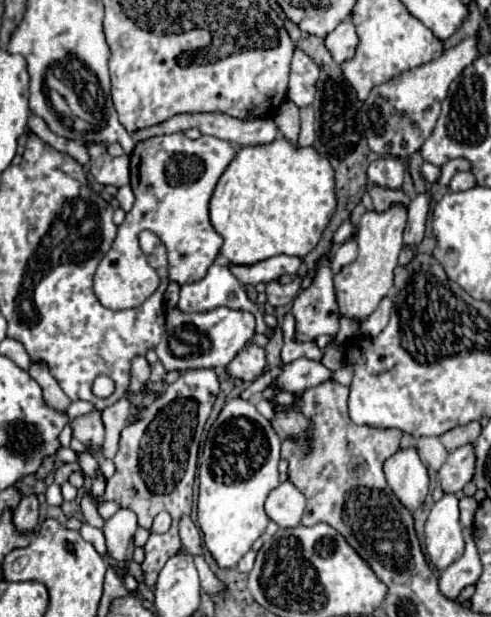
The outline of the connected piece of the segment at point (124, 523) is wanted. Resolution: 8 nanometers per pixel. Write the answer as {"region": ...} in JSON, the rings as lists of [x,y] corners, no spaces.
{"region":[[[118,510],[110,520],[104,524],[104,536],[106,536],[106,546],[108,552],[120,562],[120,570],[124,572],[124,560],[132,556],[134,550],[134,532],[138,528],[136,514],[132,510]]]}

